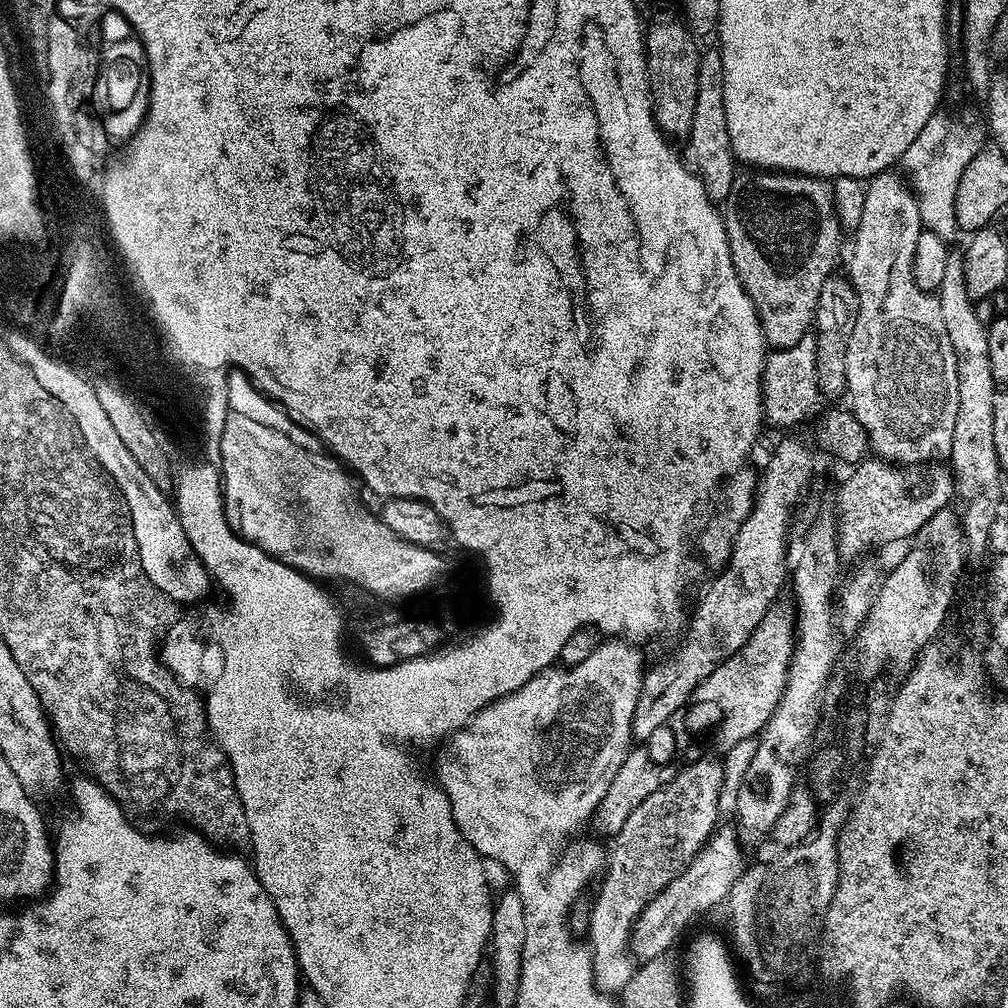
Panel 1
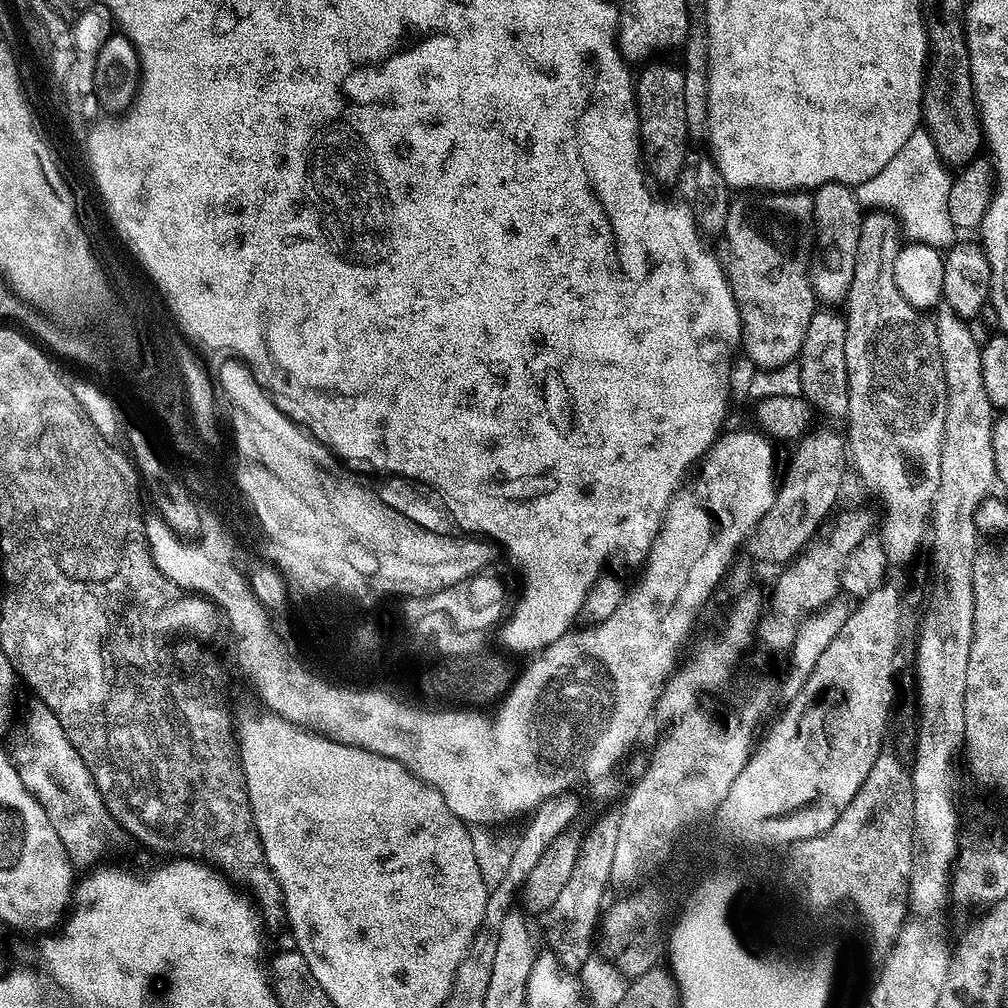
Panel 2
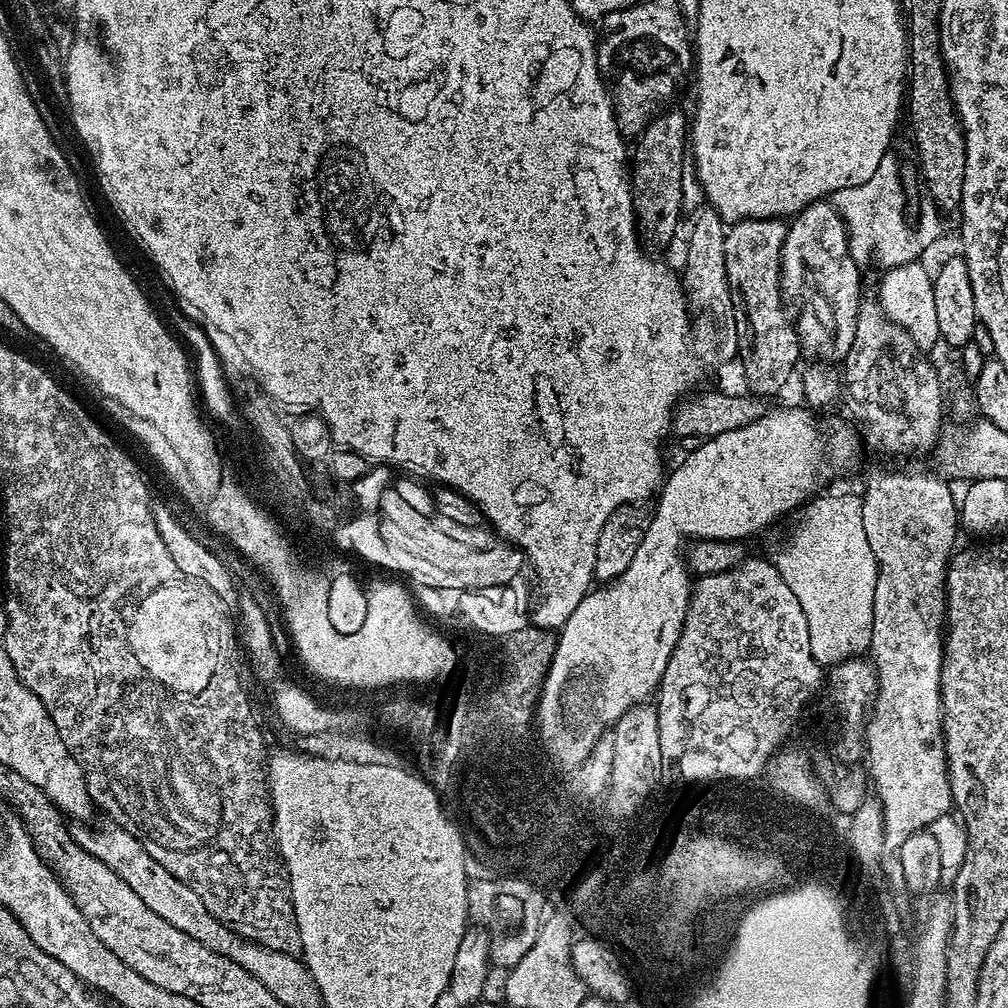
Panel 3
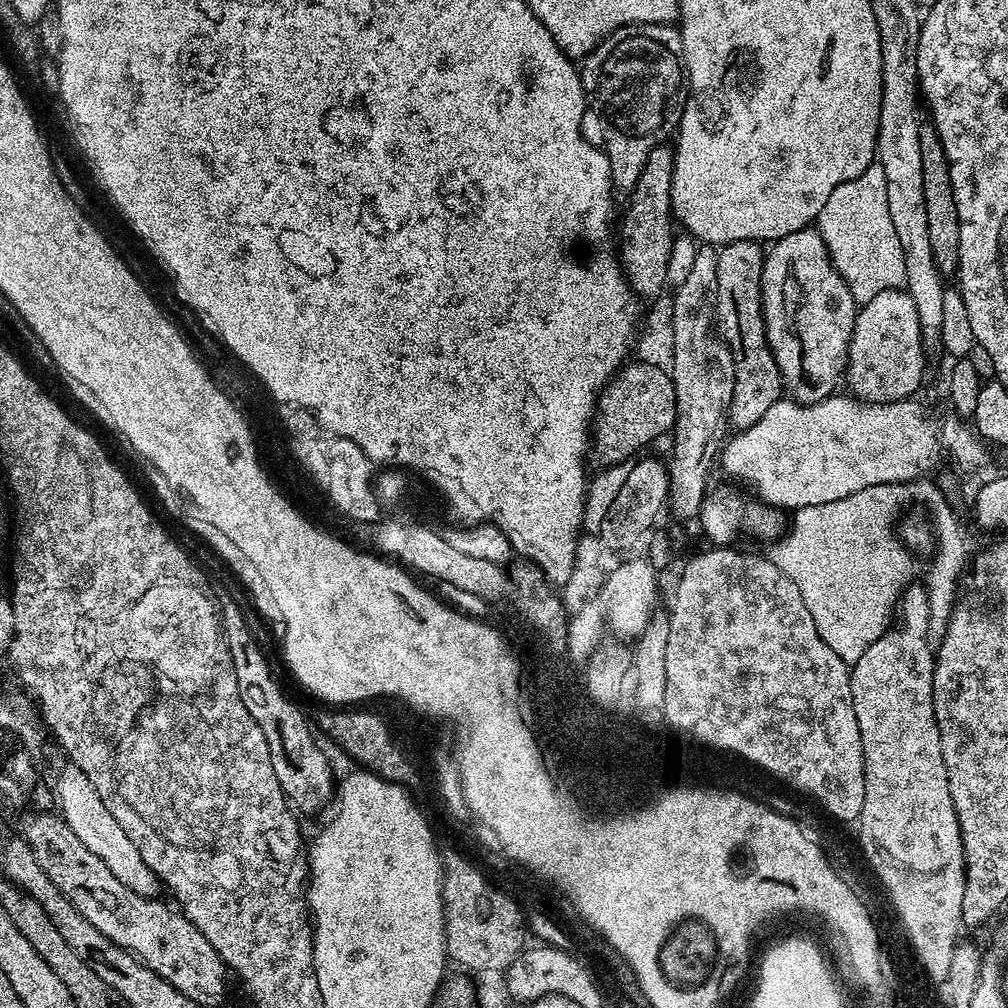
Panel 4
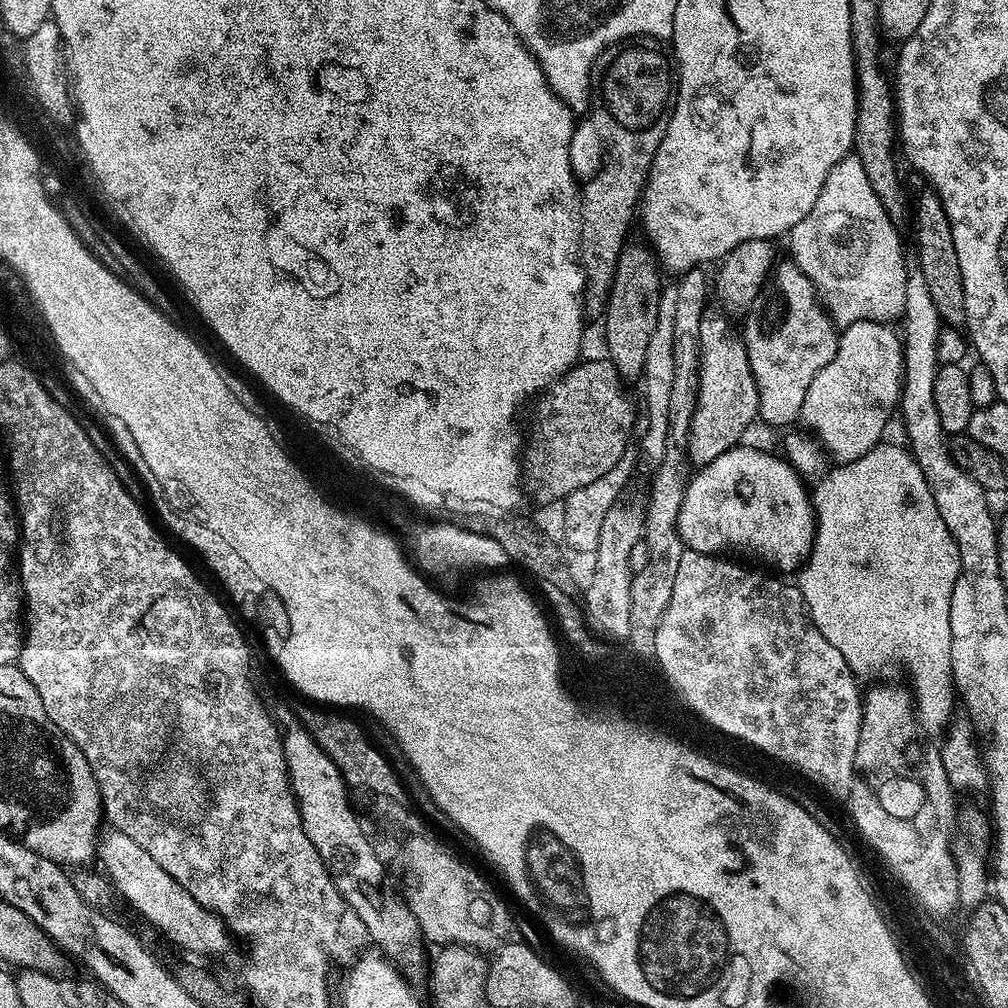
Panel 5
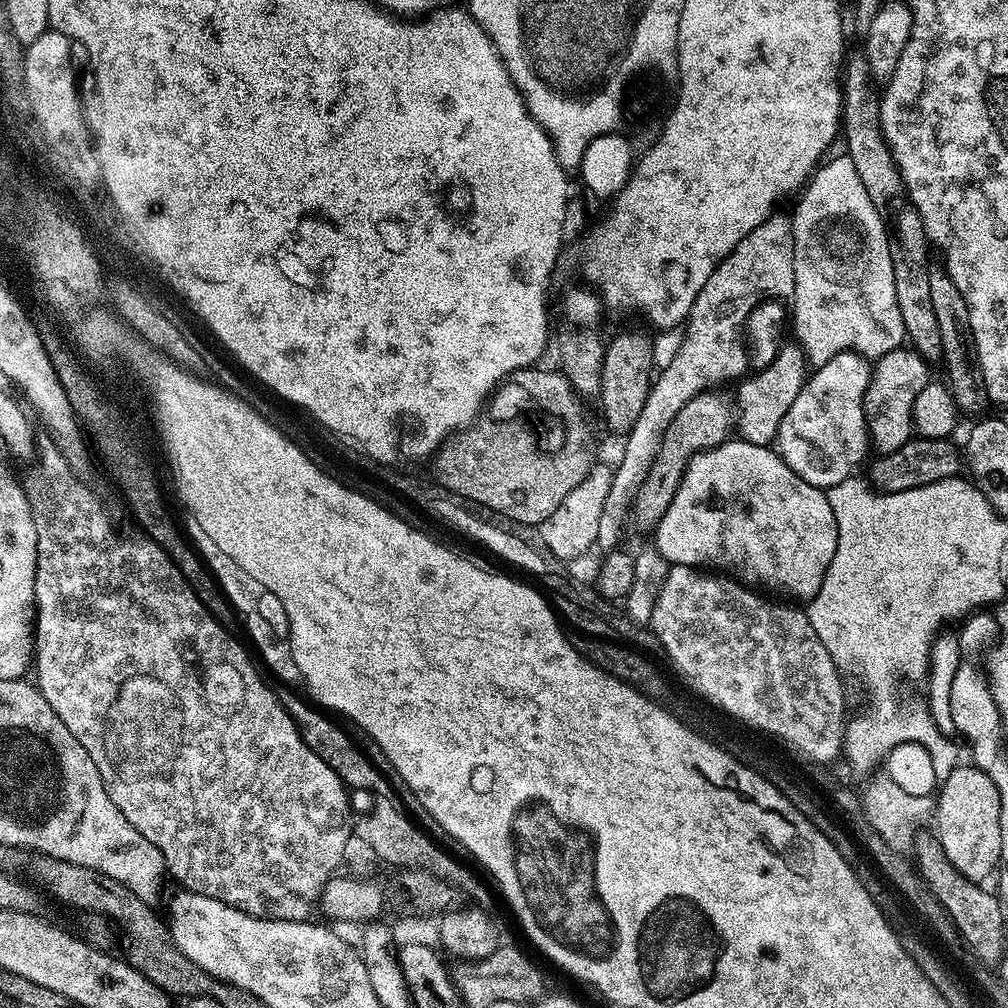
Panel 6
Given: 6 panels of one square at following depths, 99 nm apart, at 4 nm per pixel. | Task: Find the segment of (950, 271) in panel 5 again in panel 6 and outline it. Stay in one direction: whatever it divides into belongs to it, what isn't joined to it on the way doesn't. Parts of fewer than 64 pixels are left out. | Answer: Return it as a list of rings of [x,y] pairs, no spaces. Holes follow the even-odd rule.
[[[944,266],[930,267],[930,303],[934,305],[934,318],[938,318],[938,334],[942,334],[942,364],[948,367],[946,384],[961,413],[980,412],[989,403],[988,391],[984,389],[984,378],[976,358],[972,342],[972,331],[968,325],[968,307],[962,290],[954,286],[954,278]]]

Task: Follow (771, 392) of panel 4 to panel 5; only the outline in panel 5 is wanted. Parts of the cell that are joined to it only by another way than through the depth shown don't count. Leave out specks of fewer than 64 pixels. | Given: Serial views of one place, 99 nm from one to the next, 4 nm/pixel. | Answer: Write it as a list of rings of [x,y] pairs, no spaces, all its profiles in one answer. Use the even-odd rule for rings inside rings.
[[[705,311],[700,323],[700,392],[696,395],[696,410],[692,419],[692,435],[688,438],[688,458],[693,465],[703,466],[714,462],[718,454],[737,447],[752,423],[760,415],[760,399],[750,370],[750,358],[743,339],[732,329],[732,324],[720,312]]]

